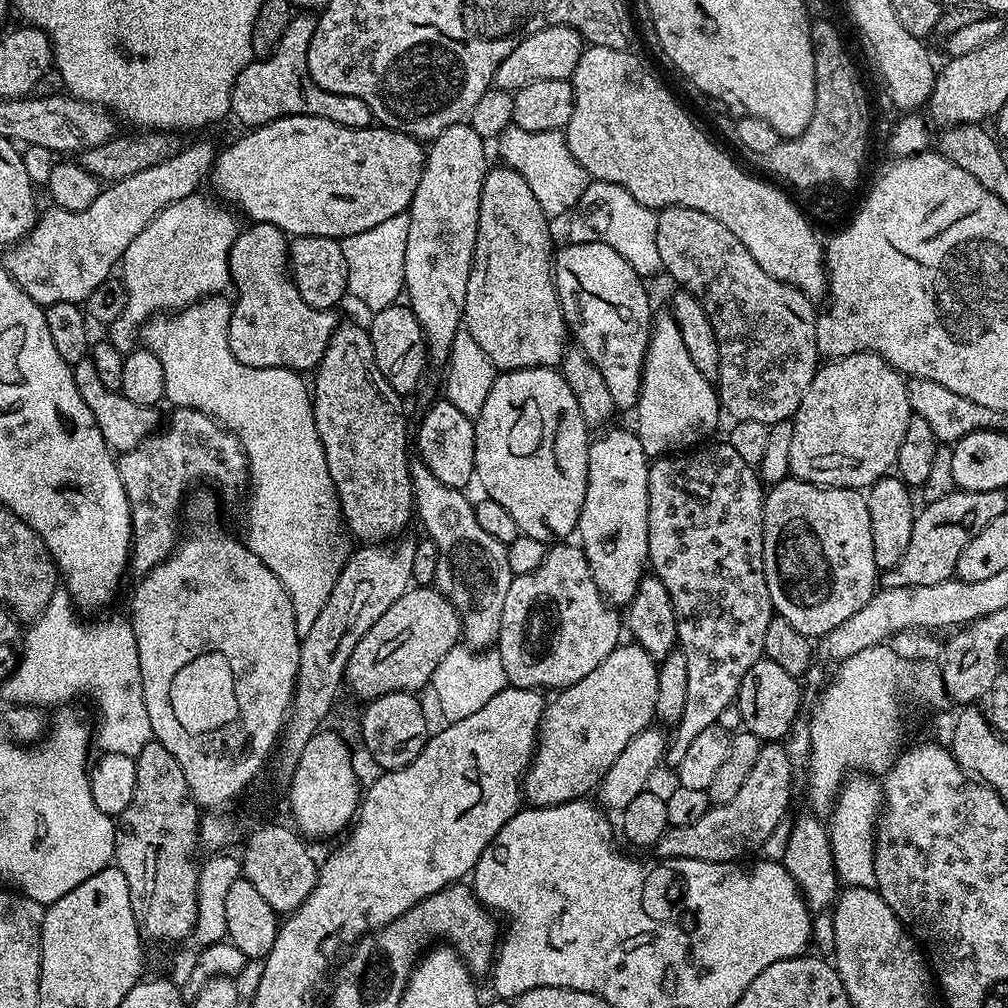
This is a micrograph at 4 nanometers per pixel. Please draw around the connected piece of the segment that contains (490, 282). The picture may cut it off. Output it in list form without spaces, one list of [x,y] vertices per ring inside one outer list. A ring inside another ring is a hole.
[[[507,166],[489,167],[478,210],[476,249],[472,259],[470,278],[466,282],[463,327],[486,350],[486,358],[497,369],[556,368],[564,357],[570,340],[567,324],[560,309],[554,275],[554,247],[550,217],[538,206],[534,190],[518,170]]]

